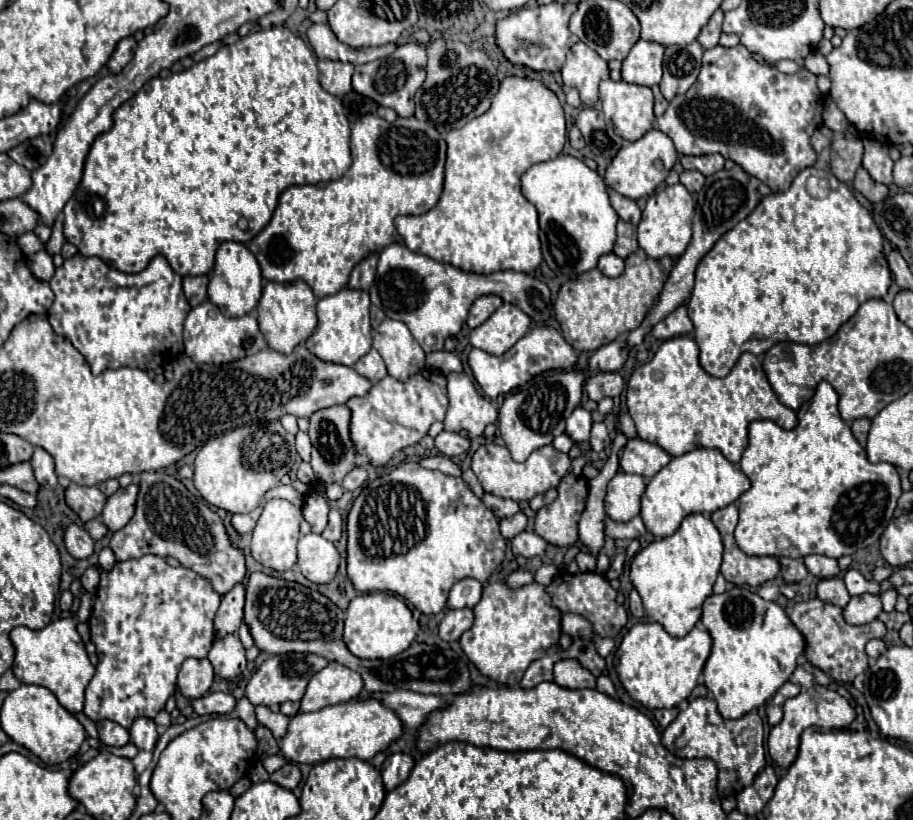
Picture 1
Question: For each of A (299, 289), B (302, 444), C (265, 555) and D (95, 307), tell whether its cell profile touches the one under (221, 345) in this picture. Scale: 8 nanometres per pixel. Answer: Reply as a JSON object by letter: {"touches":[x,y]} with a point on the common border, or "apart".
{"A":{"touches":[260,329]},"B":"apart","C":"apart","D":{"touches":[182,331]}}

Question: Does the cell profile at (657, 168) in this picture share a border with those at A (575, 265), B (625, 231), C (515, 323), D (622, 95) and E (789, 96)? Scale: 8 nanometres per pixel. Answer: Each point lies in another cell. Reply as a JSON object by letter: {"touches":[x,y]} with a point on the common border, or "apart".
{"A":{"touches":[603,181]},"B":"apart","C":"apart","D":{"touches":[641,136]},"E":{"touches":[670,139]}}

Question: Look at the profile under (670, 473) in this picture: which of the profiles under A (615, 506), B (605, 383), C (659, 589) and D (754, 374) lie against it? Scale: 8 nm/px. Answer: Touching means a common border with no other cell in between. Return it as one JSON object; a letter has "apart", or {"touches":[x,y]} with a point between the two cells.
{"A":{"touches":[641,496]},"B":"apart","C":{"touches":[681,522]},"D":{"touches":[707,447]}}

